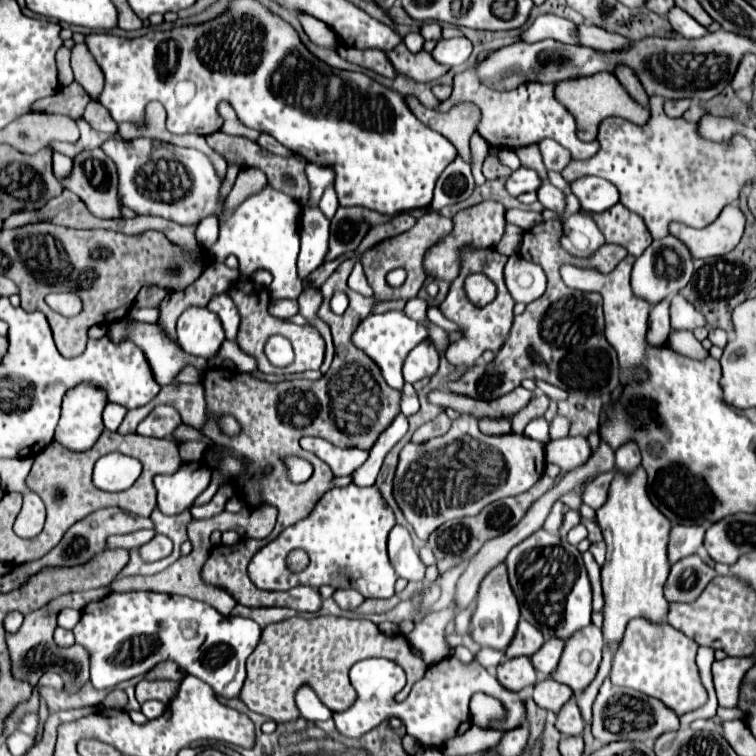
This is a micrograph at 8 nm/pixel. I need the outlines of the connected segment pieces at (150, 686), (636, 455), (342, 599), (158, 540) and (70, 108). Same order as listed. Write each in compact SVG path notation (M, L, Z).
M142 680L136 684L136 700L144 704L146 700L160 700L168 704L176 694L178 682L172 680Z
M626 444L624 448L620 448L620 452L616 452L616 468L624 476L634 474L634 470L638 470L640 466L642 466L642 458L636 444Z
M336 590L334 600L338 602L338 606L342 610L354 610L356 606L360 606L364 602L364 596L356 590Z
M156 534L154 540L150 540L148 544L144 544L140 548L140 556L146 562L154 562L154 560L162 560L168 556L168 552L172 552L172 540L164 534Z
M72 82L70 86L64 86L50 98L42 98L34 104L34 112L48 112L42 110L40 104L50 104L50 112L64 112L72 116L74 120L82 118L86 104L90 102L90 96L84 92L84 88L78 82Z

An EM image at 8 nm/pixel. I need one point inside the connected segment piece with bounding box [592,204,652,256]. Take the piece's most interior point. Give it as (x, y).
(621, 227)

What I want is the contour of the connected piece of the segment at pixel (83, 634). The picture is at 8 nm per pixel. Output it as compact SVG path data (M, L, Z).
M112 592L104 600L88 604L82 610L82 618L80 618L78 626L74 628L74 636L76 636L76 644L82 644L90 654L92 686L96 690L114 688L116 684L120 684L124 680L130 680L140 674L144 676L144 672L150 672L160 662L172 660L186 674L192 674L200 680L204 680L206 684L210 684L216 694L220 694L224 698L236 698L244 684L244 678L246 678L246 668L244 668L246 658L254 652L256 644L260 642L262 628L250 618L222 616L218 610L214 610L212 606L208 606L204 602L194 602L190 598L166 596L166 594L154 594L154 592L146 592L146 594L148 594L148 598L144 600L144 608L140 606L142 592Z

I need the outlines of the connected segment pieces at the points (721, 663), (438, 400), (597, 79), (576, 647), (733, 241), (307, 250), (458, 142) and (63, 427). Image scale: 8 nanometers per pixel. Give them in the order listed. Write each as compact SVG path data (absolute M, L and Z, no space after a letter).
M724 658L716 660L712 664L712 674L714 674L714 686L718 694L718 704L720 706L736 706L738 704L738 688L748 672L752 668L754 658Z
M522 386L500 396L500 400L492 400L492 402L480 402L480 400L466 400L468 396L456 396L450 392L442 392L436 390L432 392L428 398L430 402L434 402L436 406L442 408L452 408L460 414L470 414L476 420L480 418L492 418L492 420L500 420L500 418L512 418L516 412L520 412L524 406L528 406L528 402L532 400L532 392L524 390Z
M600 72L600 74L592 74L586 78L578 78L578 80L564 80L556 86L556 98L572 112L572 116L576 118L578 124L578 138L584 142L592 142L598 136L598 128L600 124L610 118L610 116L620 116L624 120L630 120L634 124L646 124L650 120L650 110L642 104L638 104L626 90L624 86L616 80L614 74L610 72Z
M590 624L584 628L584 632L576 632L572 640L566 640L564 656L560 658L560 664L550 678L570 686L574 694L584 692L596 678L602 660L602 648L604 640L598 626Z
M730 204L710 226L696 230L686 224L672 224L670 232L688 244L694 258L724 256L732 252L744 236L746 218L738 206Z
M304 208L304 220L300 220L300 226L298 275L304 280L324 264L328 254L330 220L318 208Z
M406 96L406 104L422 124L448 138L456 146L458 156L466 164L472 164L470 138L476 130L476 120L478 120L478 112L474 104L460 104L458 108L452 108L452 112L446 112L444 116L440 116L440 112L436 110L424 108L414 96Z
M80 384L80 388L68 392L62 402L62 418L54 440L74 452L92 448L104 430L104 406L104 396L100 396L96 388L88 388L88 384Z

